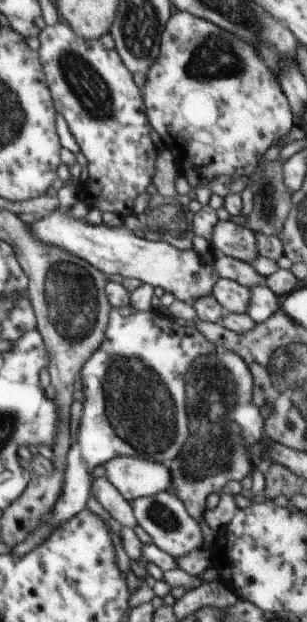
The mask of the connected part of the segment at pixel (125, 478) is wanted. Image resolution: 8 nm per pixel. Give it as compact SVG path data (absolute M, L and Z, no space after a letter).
M115 457L104 464L107 480L129 501L165 493L172 488L170 468L139 457Z

